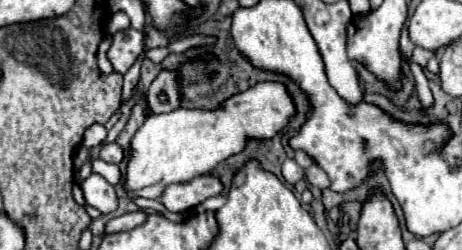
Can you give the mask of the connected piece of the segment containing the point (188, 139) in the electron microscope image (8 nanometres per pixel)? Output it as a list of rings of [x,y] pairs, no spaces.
[[[264,81],[254,87],[250,87],[244,93],[238,93],[230,97],[220,109],[216,111],[200,111],[200,109],[174,109],[170,113],[160,113],[160,115],[148,115],[144,125],[134,133],[130,141],[130,155],[126,163],[126,177],[124,177],[124,189],[130,199],[136,197],[146,197],[146,199],[158,199],[164,189],[172,183],[188,183],[198,175],[206,175],[212,171],[220,161],[226,157],[240,153],[246,145],[248,137],[254,139],[270,139],[282,127],[288,123],[288,119],[294,115],[296,107],[290,95],[286,93],[282,83],[272,83]]]

